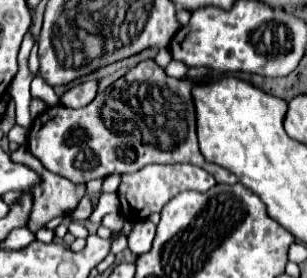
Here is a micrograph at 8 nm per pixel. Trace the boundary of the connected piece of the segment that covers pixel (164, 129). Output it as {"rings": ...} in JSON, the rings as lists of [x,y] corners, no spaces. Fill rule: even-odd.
{"rings":[[[155,60],[139,62],[125,76],[121,76],[103,92],[99,92],[91,104],[77,110],[57,104],[47,108],[43,114],[39,114],[31,124],[27,146],[47,170],[65,176],[71,182],[89,182],[93,178],[103,178],[113,172],[137,172],[147,164],[187,162],[213,174],[213,178],[219,184],[235,184],[237,176],[233,176],[229,170],[217,164],[207,162],[199,152],[197,134],[195,134],[195,104],[191,94],[197,84],[199,82],[189,78],[167,76],[165,68],[157,66]]]}

